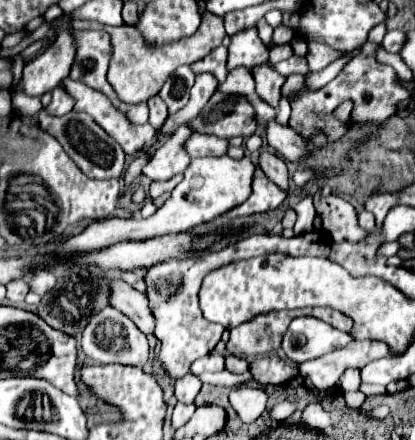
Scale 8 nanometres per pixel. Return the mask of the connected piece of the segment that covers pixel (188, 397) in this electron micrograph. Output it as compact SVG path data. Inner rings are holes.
M185 374L175 382L175 396L183 404L193 404L201 390L201 380L195 374Z

